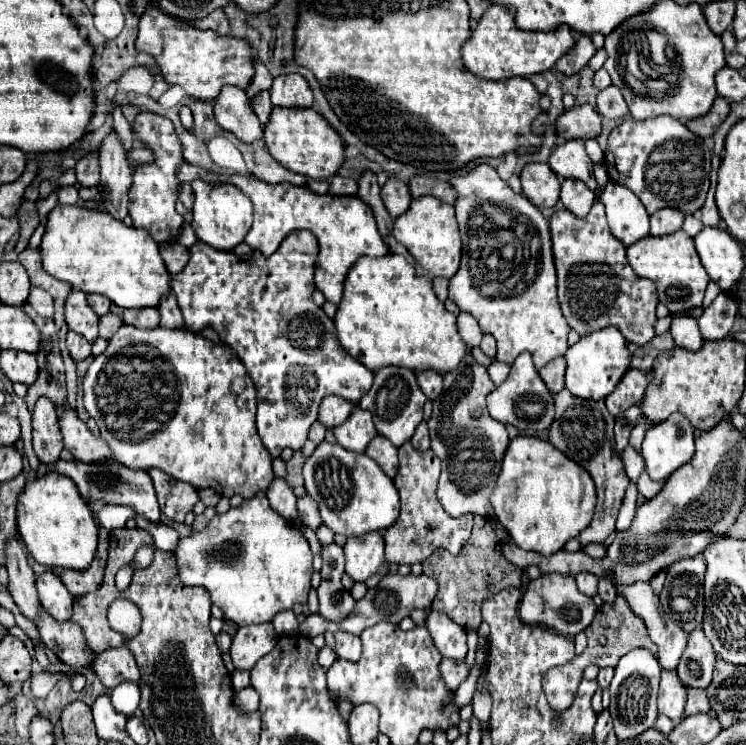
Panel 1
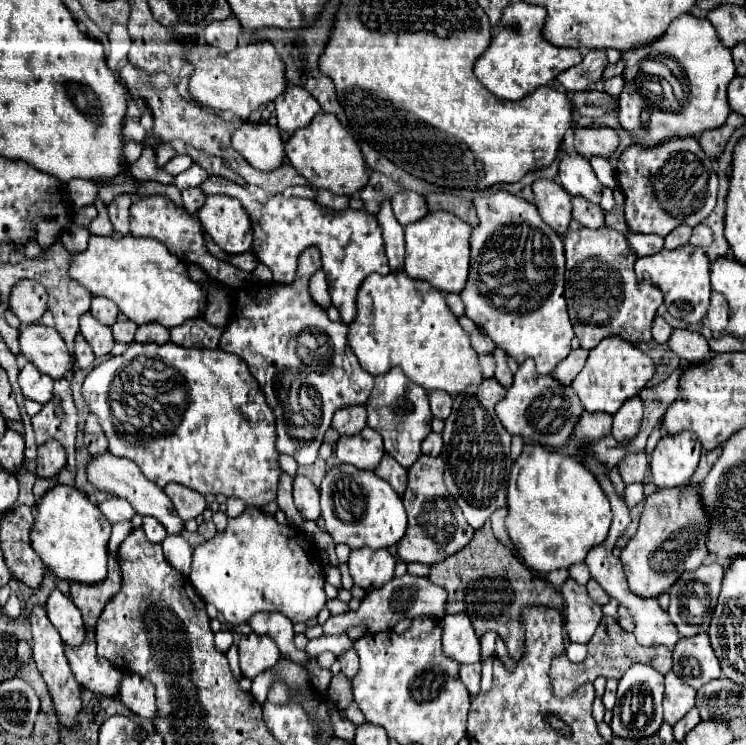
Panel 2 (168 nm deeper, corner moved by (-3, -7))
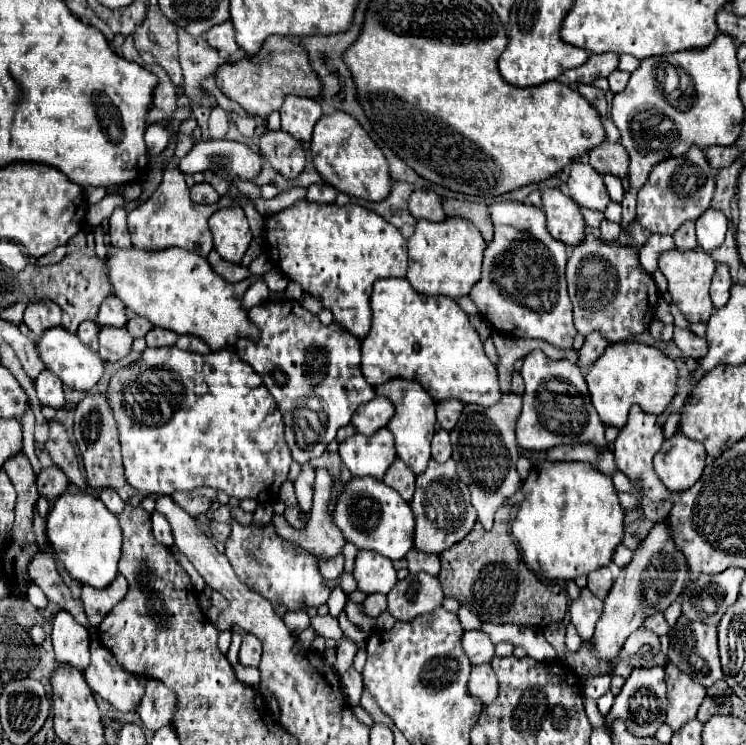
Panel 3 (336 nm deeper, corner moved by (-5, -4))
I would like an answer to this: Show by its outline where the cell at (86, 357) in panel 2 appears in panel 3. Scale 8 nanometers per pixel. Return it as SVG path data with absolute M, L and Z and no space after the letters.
M83 321L83 325L79 325L77 337L79 337L87 347L91 347L93 351L97 351L97 331L99 331L99 325L97 325L97 323L93 323L93 321Z

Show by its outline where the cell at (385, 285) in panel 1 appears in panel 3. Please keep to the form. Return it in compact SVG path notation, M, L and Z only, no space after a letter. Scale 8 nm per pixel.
M377 279L371 293L371 311L373 321L367 337L361 343L361 369L371 385L381 385L391 377L411 377L427 389L433 401L443 399L459 399L463 403L477 403L477 405L493 405L499 399L499 383L497 383L497 369L485 357L483 343L477 331L471 327L467 315L461 311L455 299L451 297L427 297L417 293L407 279Z

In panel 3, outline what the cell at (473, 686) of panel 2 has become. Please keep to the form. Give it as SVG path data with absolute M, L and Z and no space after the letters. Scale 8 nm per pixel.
M489 663L471 667L471 675L469 675L469 693L471 695L475 695L477 699L481 699L487 705L487 703L495 701L497 689L499 689L499 683L497 683L497 677Z

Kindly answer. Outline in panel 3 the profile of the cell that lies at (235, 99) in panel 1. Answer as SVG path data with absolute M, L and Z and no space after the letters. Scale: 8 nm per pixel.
M265 125L265 133L257 141L259 153L271 167L285 179L295 179L305 167L305 149L287 131L271 131Z

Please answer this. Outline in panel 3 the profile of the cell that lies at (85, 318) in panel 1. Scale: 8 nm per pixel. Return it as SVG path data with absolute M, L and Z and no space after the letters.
M99 327L99 357L103 361L119 361L131 349L133 337L125 327Z

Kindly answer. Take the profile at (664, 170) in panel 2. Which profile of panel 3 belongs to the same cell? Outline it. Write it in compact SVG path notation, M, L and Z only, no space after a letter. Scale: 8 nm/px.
M691 145L691 149L681 157L669 157L659 161L645 185L637 195L637 217L635 221L651 233L675 233L675 229L685 221L697 221L711 205L715 191L713 167L709 165L703 149Z

